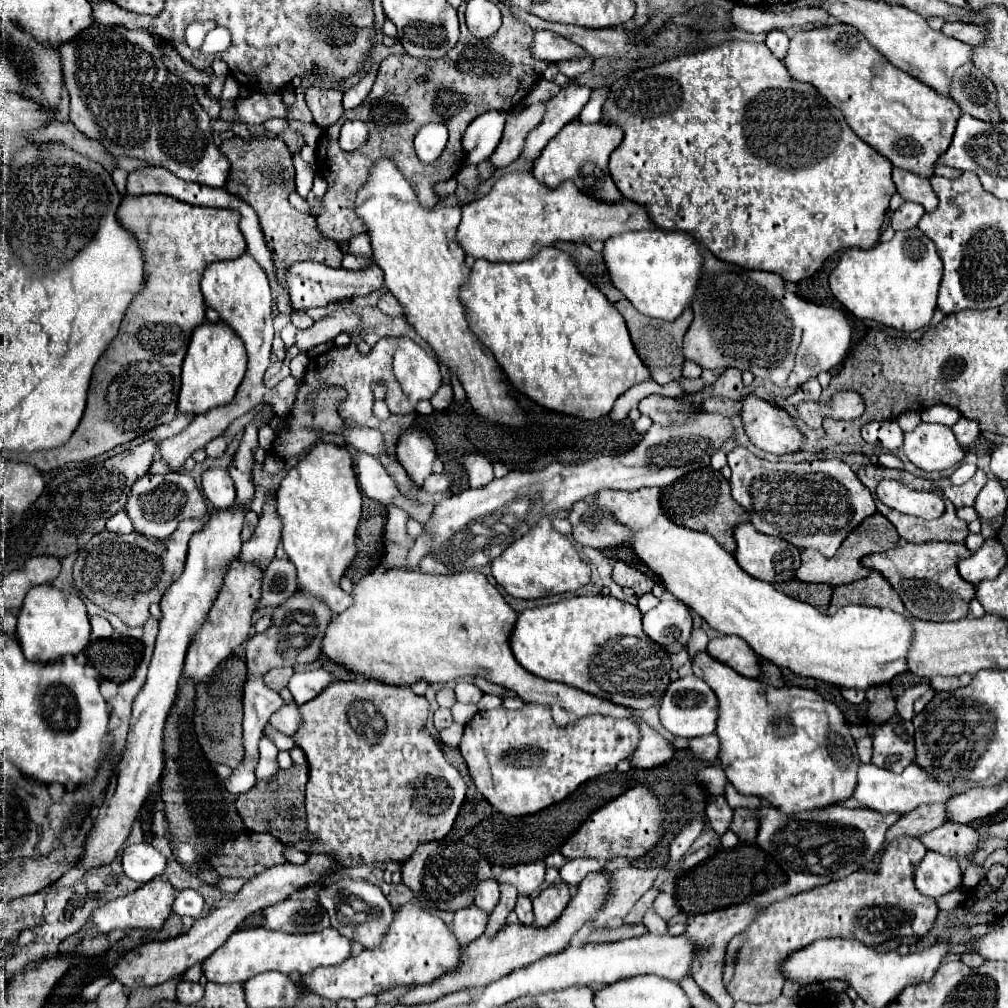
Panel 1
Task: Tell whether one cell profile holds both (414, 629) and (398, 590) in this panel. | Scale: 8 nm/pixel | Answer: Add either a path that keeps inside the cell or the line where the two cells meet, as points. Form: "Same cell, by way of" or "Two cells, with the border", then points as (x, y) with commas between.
Same cell, by way of (412, 608)

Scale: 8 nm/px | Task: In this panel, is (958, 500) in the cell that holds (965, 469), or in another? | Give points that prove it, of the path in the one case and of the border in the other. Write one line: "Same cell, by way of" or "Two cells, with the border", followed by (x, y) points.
Two cells, with the border (949, 479), (949, 482), (953, 486), (963, 485), (965, 484), (965, 482), (968, 482), (975, 475), (975, 472), (978, 469)

